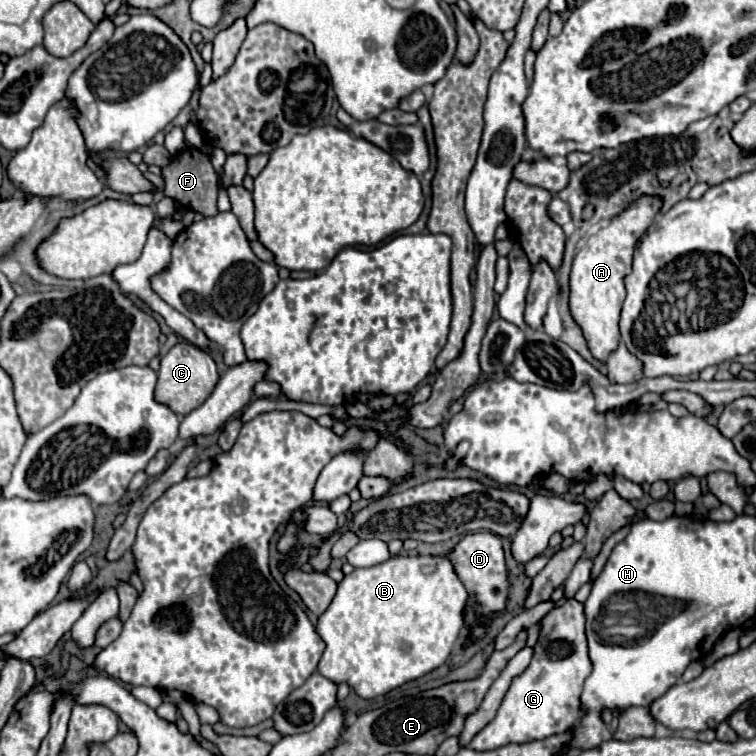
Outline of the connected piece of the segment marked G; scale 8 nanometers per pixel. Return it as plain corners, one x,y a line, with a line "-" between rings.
572,598
542,618
542,634
534,646
530,666
512,680
496,718
472,738
470,746
480,752
496,750
512,742
526,744
570,730
582,716
580,694
590,670
592,662
588,660
588,646
584,640
584,606

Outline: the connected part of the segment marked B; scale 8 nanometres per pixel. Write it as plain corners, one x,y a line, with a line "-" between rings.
392,556
378,566
356,568
344,576
328,610
318,616
316,632
324,640
326,650
316,672
334,684
346,682
364,700
388,694
446,662
464,626
462,610
466,602
468,592
464,584
460,584
460,578
452,572
452,564
442,556

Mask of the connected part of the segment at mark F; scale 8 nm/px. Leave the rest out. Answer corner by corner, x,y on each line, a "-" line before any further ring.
186,148
180,152
180,156
174,156
172,162
162,168
162,178
164,178
164,196
172,198
186,210
194,210
204,216
218,214
216,208
218,176
210,164
210,156
206,156
198,148

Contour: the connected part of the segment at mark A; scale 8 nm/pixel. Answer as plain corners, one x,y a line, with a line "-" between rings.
640,196
620,214
616,214
610,224
598,228
592,236
588,236
586,244
574,258
570,272
570,310
574,320
580,324
584,338
588,340
590,352
598,360
606,360
606,356
618,346
618,320
626,296
624,278
632,272
632,256
638,238
654,222
656,214
662,210
662,204
664,202
660,196

